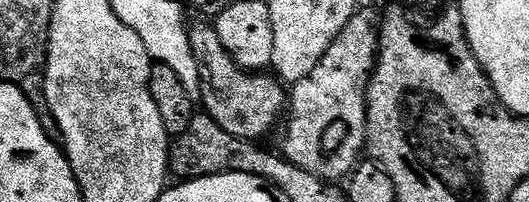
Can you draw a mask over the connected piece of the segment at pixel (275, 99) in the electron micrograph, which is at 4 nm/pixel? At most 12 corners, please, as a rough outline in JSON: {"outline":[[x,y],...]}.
{"outline":[[192,23],[199,102],[226,133],[260,141],[286,87],[239,67],[215,26]]}

